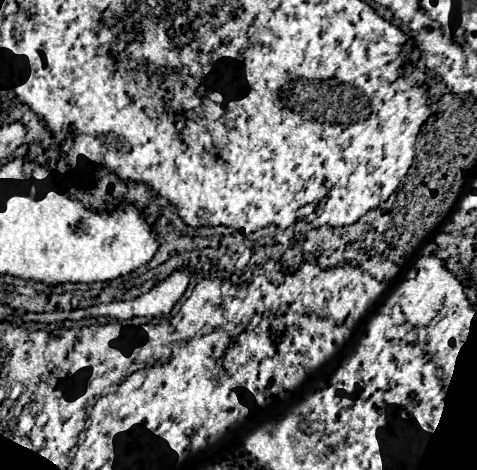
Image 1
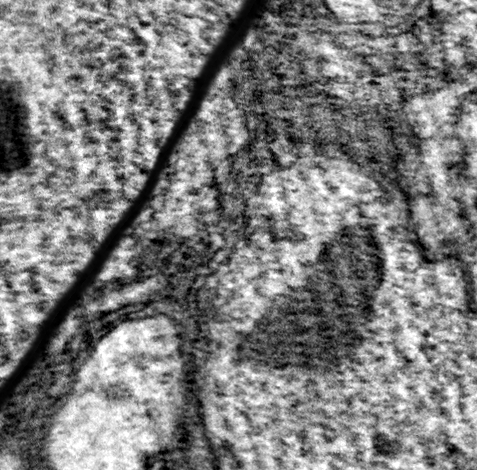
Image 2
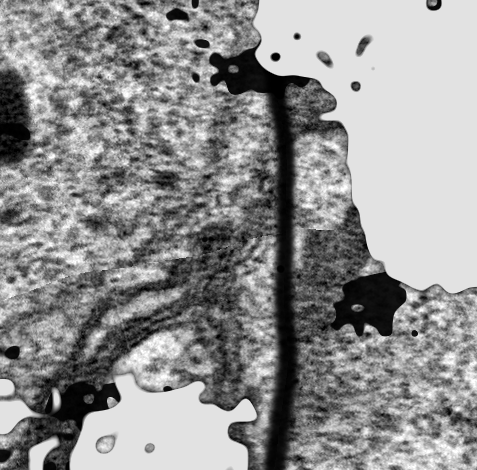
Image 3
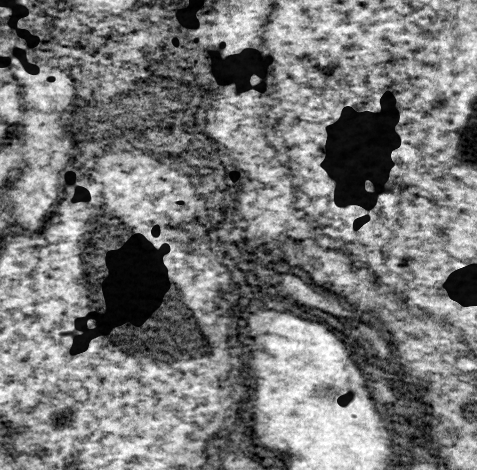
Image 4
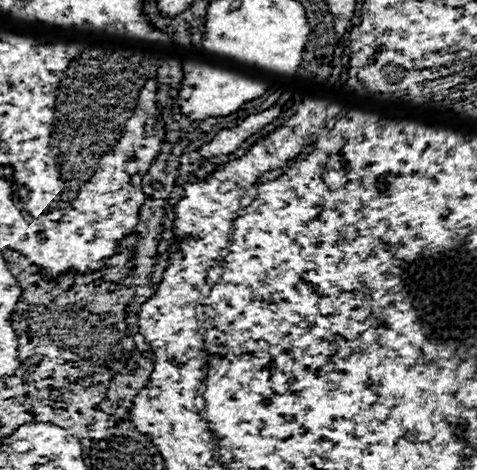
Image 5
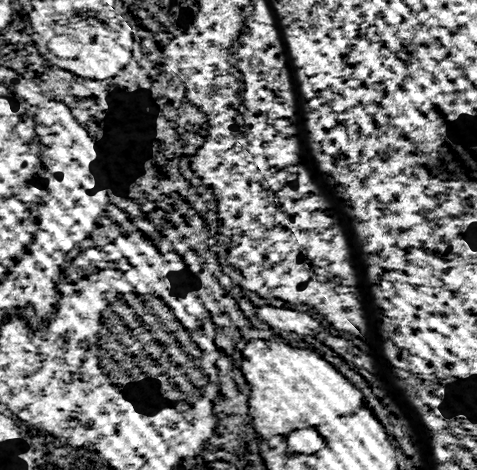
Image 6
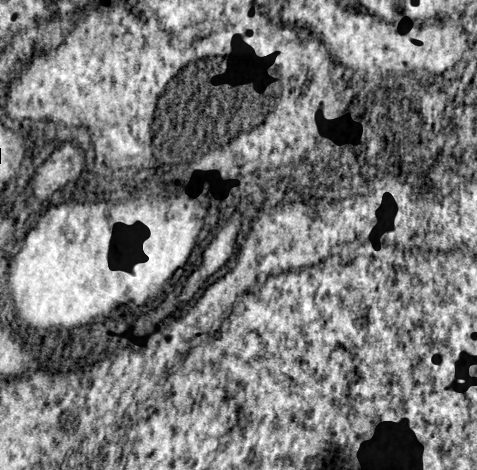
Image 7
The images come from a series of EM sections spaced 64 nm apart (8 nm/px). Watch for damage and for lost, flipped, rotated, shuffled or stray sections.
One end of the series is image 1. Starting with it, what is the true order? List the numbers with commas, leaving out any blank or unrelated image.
1, 3, 2, 4, 5, 7, 6

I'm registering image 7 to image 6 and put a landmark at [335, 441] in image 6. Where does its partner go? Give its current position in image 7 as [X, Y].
[95, 264]

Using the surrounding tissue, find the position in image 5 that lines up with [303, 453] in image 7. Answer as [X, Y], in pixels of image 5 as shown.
[413, 250]

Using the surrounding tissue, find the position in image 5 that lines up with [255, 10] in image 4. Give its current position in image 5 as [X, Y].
[198, 436]

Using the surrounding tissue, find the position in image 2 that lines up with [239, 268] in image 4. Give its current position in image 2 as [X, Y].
[211, 273]

